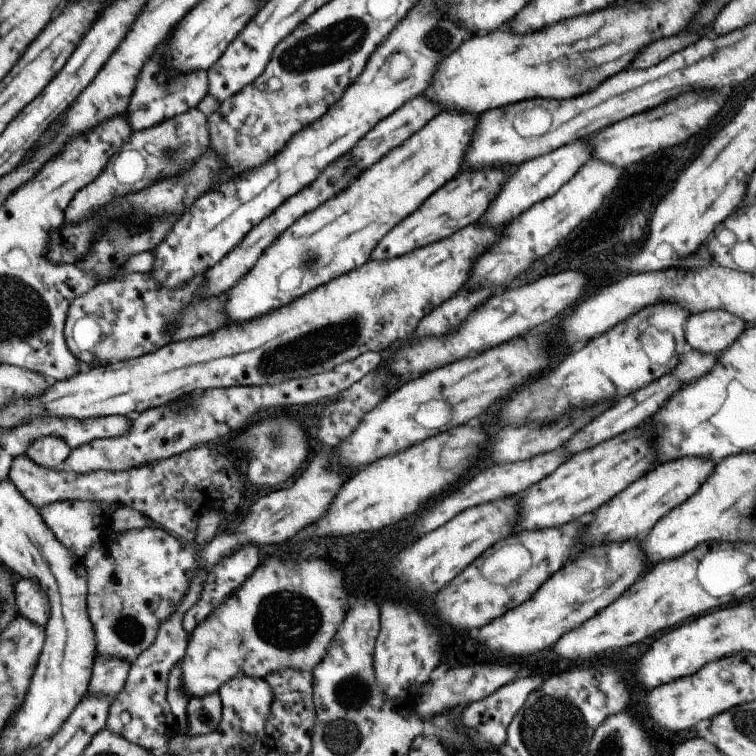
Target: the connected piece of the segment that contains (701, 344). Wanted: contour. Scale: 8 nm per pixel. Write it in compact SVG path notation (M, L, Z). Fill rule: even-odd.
M719 309L688 315L682 331L684 340L693 350L717 355L729 348L744 328L741 318Z

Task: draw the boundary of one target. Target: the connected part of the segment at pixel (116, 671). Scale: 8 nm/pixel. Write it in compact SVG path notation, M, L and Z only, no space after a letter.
M95 655L92 673L87 685L87 694L105 696L112 701L125 684L129 665L130 663L125 660L101 658L101 656Z

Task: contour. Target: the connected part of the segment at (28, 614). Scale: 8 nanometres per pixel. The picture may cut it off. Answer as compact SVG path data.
M17 580L13 585L13 600L19 616L37 626L44 626L48 618L49 602L45 592L33 580Z

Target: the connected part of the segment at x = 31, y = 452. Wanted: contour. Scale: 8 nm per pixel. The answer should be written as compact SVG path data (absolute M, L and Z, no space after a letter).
M41 436L28 444L25 454L35 464L49 469L61 466L61 462L69 456L71 448L61 438L55 436Z

